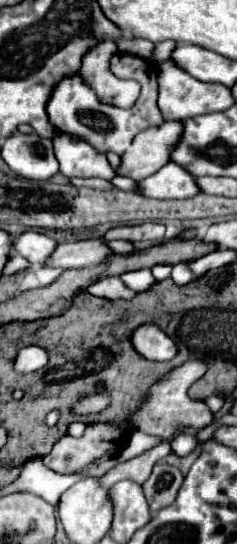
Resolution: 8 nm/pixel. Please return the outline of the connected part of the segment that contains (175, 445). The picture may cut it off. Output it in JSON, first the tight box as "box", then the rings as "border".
{"box":[170,433,196,455],"border":[[[178,433],[170,445],[172,445],[172,451],[176,451],[176,455],[188,455],[196,445],[196,439],[188,433]]]}

